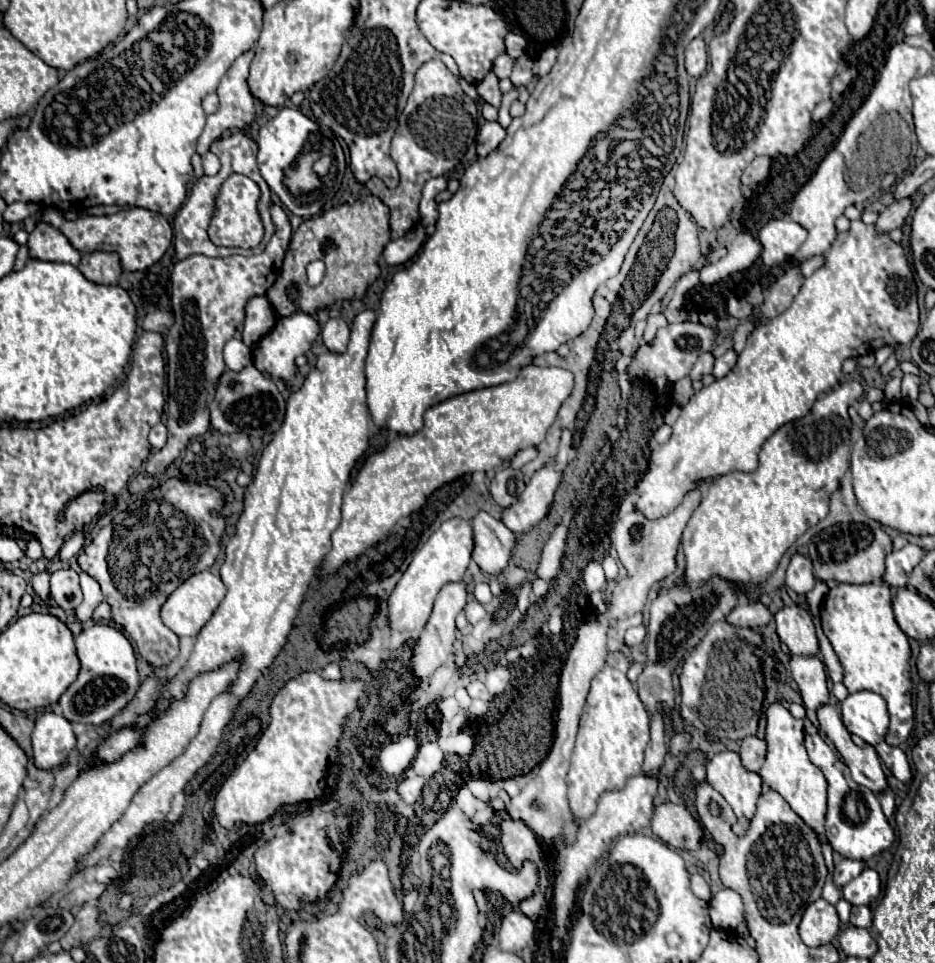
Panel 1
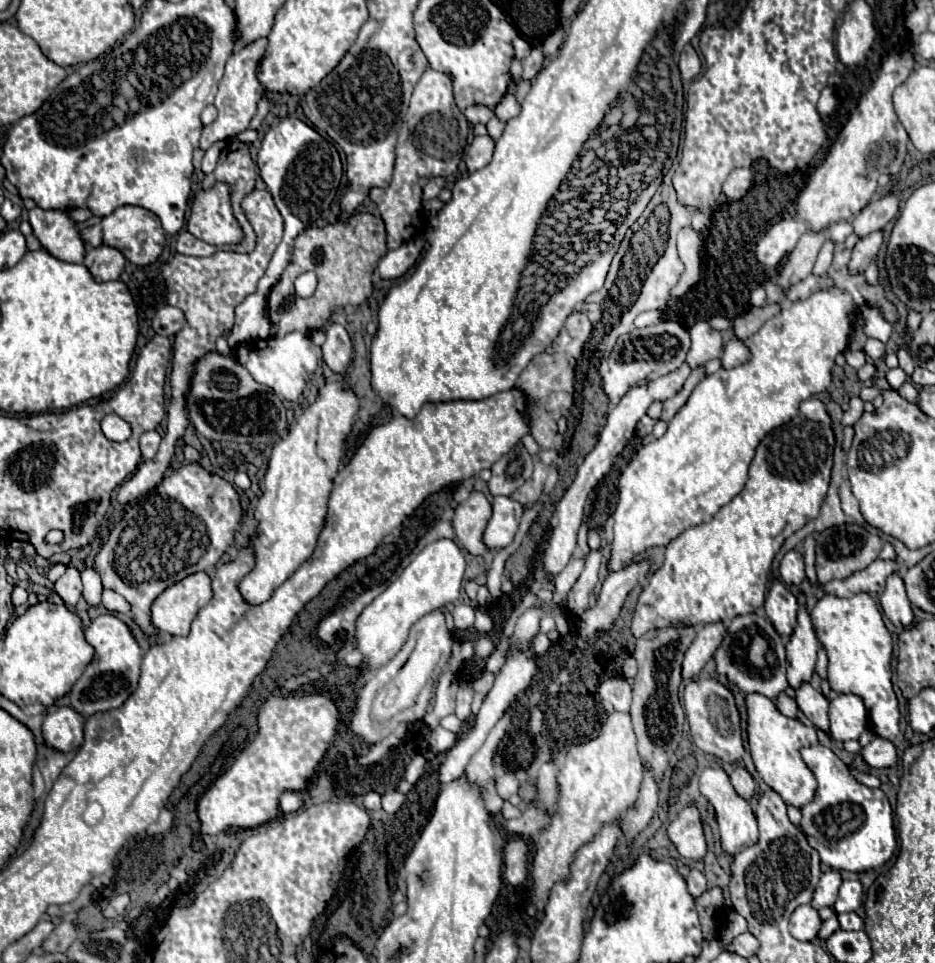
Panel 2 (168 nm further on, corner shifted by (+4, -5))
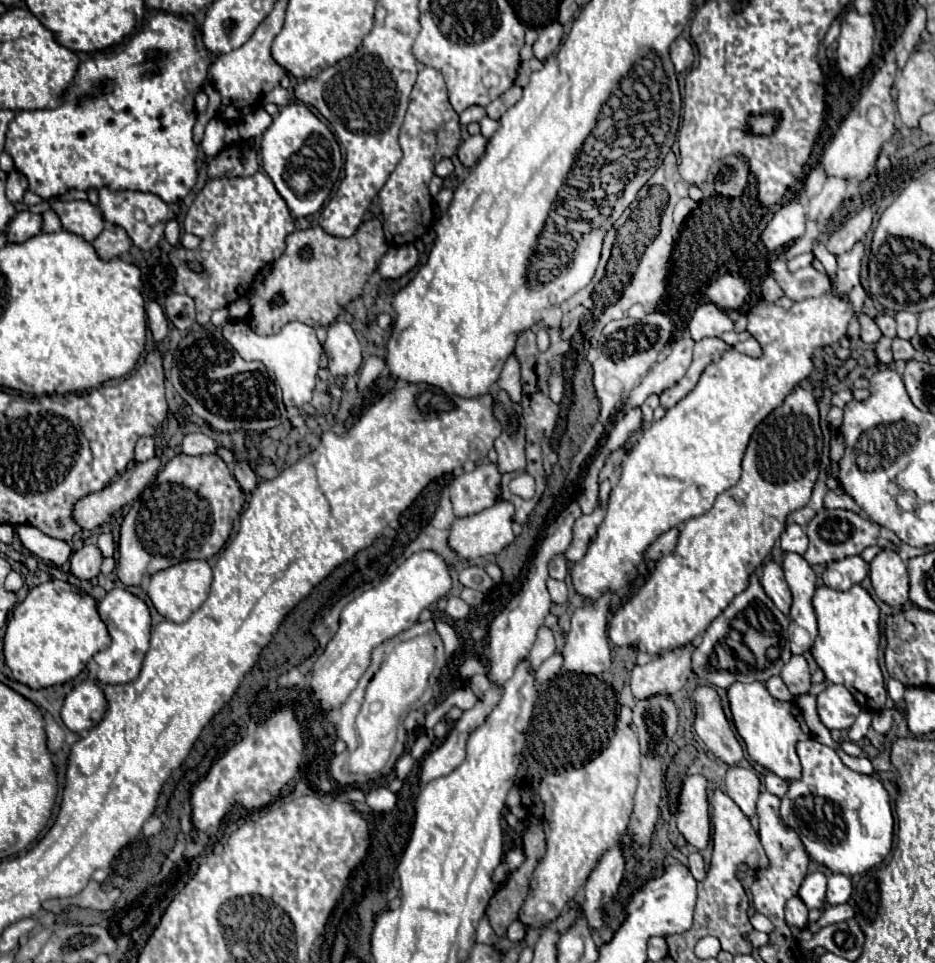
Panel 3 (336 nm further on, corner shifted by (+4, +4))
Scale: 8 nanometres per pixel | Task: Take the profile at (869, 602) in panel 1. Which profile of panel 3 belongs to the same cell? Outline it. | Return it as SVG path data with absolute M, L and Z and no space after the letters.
M821 585L813 595L813 607L817 613L819 637L815 639L811 653L827 681L845 685L863 709L881 711L887 701L887 689L879 667L881 631L877 603L861 585L853 585L845 593Z

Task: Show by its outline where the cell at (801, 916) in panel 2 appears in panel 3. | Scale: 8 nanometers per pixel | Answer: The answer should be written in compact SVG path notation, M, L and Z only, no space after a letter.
M791 897L785 905L785 919L791 927L805 929L805 925L809 923L807 913L809 913L809 909L805 909L805 903L801 901L801 897Z

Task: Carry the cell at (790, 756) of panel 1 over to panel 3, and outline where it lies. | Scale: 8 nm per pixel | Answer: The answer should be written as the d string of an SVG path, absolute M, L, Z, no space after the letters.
M757 681L733 683L727 689L727 697L731 703L737 733L745 741L749 757L785 781L797 781L797 777L801 777L801 763L799 763L795 745L797 741L811 737L801 709L795 703L773 699L767 687Z

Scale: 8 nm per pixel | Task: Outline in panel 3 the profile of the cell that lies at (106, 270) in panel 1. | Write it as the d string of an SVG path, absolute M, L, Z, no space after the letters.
M107 223L101 235L93 241L93 247L103 261L109 261L113 257L123 257L131 247L131 239L121 227Z

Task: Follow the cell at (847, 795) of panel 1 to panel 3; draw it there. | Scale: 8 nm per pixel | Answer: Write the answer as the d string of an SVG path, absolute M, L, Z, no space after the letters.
M815 739L801 741L797 745L797 755L801 759L803 775L799 781L789 781L789 793L781 799L781 817L785 825L799 833L811 859L815 859L819 865L829 867L833 873L855 875L879 865L889 855L893 845L893 809L889 793L885 791L881 781L877 777L847 769L831 747Z

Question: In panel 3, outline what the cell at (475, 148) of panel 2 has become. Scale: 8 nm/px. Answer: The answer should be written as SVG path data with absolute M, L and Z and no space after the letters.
M481 133L467 137L459 147L459 153L457 153L459 161L465 167L473 167L479 161L479 157L485 153L485 145L487 145L487 139L481 137Z

